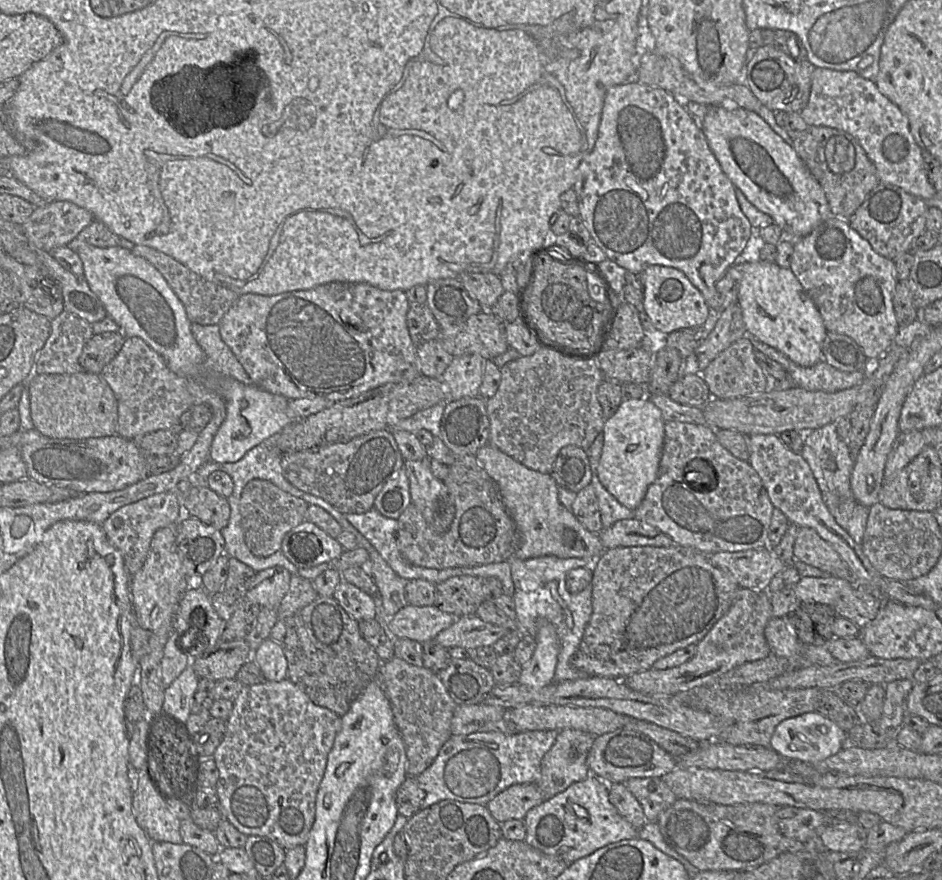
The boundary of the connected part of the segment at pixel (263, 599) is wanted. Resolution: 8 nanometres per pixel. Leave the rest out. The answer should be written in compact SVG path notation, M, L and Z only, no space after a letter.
M281 566L256 572L245 596L260 607L277 608L289 590L291 574Z

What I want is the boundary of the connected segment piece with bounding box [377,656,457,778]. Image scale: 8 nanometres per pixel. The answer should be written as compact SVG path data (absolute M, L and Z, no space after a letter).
M395 656L381 663L377 680L390 702L396 727L405 744L407 775L416 778L433 763L441 747L452 736L451 723L457 704L449 695L437 673L424 666L411 665Z

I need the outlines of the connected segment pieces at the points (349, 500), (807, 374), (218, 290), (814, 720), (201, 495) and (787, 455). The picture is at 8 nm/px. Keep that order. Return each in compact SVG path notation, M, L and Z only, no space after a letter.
M384 429L316 450L281 453L280 464L283 476L294 487L323 499L346 515L373 509L376 496L403 469L404 461L391 430Z
M745 331L744 338L748 339L756 350L781 364L794 386L808 391L837 392L858 385L865 377L864 371L840 371L823 359L814 366L802 367L777 349L757 340L748 331Z
M135 244L131 252L147 260L162 274L169 287L184 305L191 323L201 325L218 324L239 297L232 290L206 280L173 257L152 247Z
M818 711L803 713L781 721L770 739L770 747L787 760L814 764L838 753L845 745L846 732Z
M193 479L193 485L188 494L179 496L191 517L218 530L227 526L230 517L228 500L210 489L207 481Z
M758 434L747 437L750 452L748 463L760 477L773 506L783 512L790 523L798 527L814 529L834 548L862 585L878 591L880 579L883 577L872 566L861 545L857 544L848 532L835 521L823 501L821 491L808 463L801 454L788 449L778 435Z

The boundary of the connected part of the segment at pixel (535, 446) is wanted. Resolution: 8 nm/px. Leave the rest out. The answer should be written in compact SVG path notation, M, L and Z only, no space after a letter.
M539 348L533 355L521 356L518 359L508 362L500 369L500 372L501 382L497 392L493 397L486 400L486 410L490 422L488 443L512 457L519 463L523 464L527 468L541 473L551 474L556 458L563 447L574 445L586 450L592 445L595 438L602 432L604 418L602 407L598 401L598 387L604 380L604 377L598 366L598 359L576 360L562 356L552 350Z

